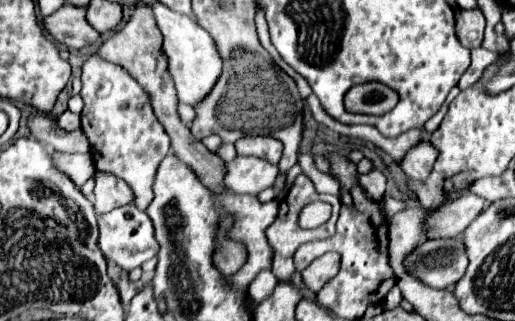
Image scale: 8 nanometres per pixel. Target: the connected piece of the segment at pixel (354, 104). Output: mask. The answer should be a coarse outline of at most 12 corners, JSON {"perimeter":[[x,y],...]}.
{"perimeter":[[380,82],[354,86],[346,110],[384,114],[398,104],[398,94]]}

